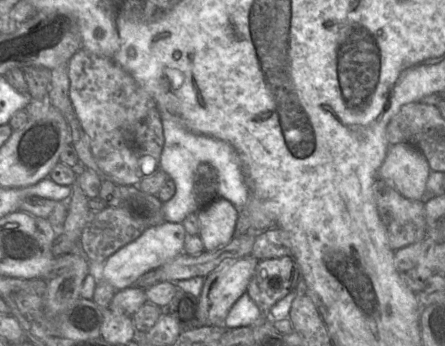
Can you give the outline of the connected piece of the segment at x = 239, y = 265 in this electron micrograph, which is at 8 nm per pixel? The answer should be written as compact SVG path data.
M248 255L233 262L227 262L204 278L199 296L200 326L223 326L234 303L247 292L249 281L258 259Z

